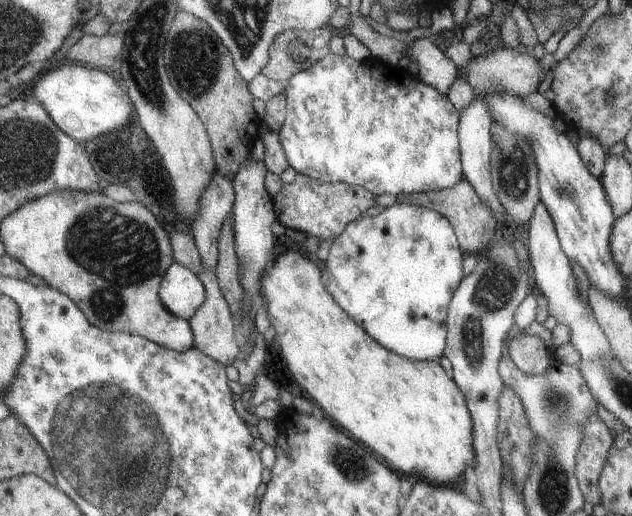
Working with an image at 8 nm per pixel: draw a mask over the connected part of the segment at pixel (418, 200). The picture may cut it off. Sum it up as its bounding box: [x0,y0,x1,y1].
[395,179,499,257]

